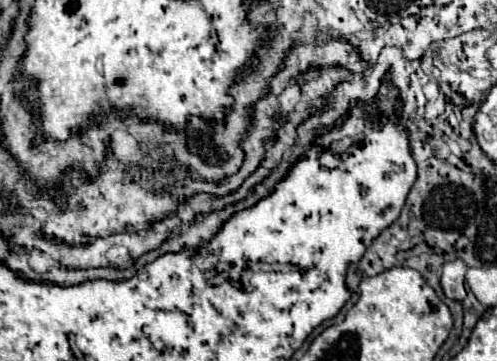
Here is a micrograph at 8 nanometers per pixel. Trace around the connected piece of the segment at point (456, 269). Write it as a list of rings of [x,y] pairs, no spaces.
[[[452,260],[442,266],[442,276],[440,276],[440,286],[446,294],[446,298],[462,302],[466,298],[466,286],[464,286],[464,274],[466,274],[464,262]]]

